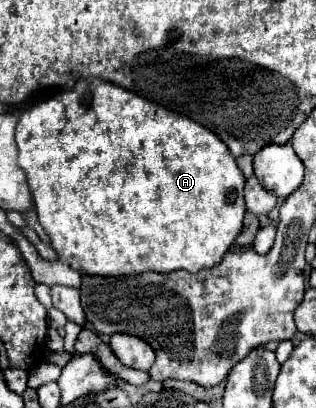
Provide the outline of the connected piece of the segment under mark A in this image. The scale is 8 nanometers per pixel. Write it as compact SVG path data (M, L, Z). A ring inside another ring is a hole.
M96 76L80 78L78 92L68 90L48 102L32 106L18 120L16 140L18 140L18 164L28 178L28 186L32 190L34 210L38 214L38 220L44 226L46 234L50 236L52 246L58 252L58 258L68 262L78 272L88 272L88 274L98 274L98 276L126 276L126 274L140 274L148 270L152 272L174 272L174 270L198 272L202 268L212 268L212 264L220 264L220 260L230 250L236 236L240 234L244 212L246 212L246 204L244 204L246 178L236 166L232 152L228 152L228 146L214 132L208 132L204 126L196 124L194 120L188 120L172 110L166 110L164 106L150 104L148 100L112 82L104 82Z

